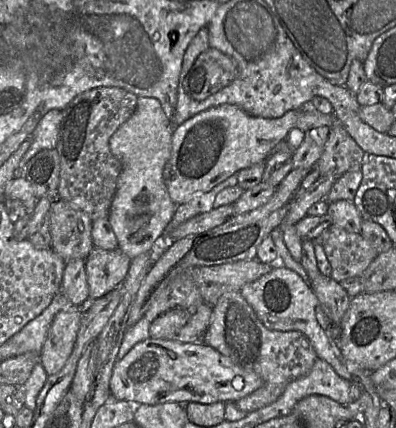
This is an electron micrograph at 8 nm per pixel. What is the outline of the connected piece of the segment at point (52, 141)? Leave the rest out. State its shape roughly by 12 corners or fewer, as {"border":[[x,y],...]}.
{"border":[[52,109],[41,118],[27,163],[40,150],[57,148],[64,110]]}

